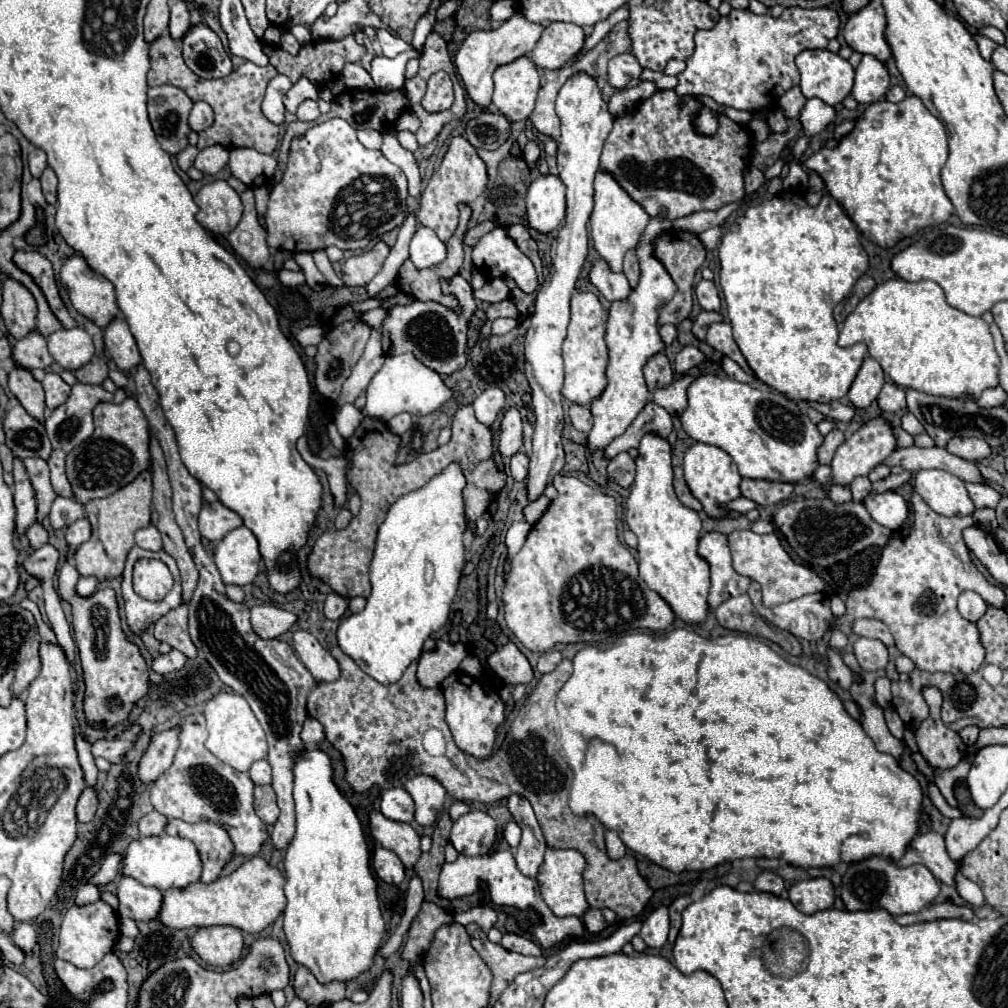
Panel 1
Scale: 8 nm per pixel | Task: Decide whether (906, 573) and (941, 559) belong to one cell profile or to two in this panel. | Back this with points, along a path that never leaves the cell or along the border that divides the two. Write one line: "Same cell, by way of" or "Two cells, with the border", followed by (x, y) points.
Same cell, by way of (937, 562)

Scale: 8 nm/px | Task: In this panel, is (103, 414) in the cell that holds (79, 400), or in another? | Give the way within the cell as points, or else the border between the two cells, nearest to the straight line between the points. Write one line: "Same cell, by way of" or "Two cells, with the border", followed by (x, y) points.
Two cells, with the border (71, 487), (65, 468), (68, 453), (75, 448), (79, 448), (94, 433), (93, 410), (96, 408), (96, 405), (103, 402), (113, 402)

